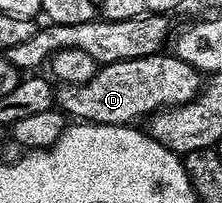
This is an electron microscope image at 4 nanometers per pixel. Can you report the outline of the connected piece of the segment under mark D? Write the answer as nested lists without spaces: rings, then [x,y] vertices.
[[[169,51],[155,55],[143,55],[143,59],[123,59],[119,63],[111,63],[98,68],[95,75],[87,83],[58,84],[55,89],[55,105],[65,114],[66,118],[76,119],[90,125],[128,125],[137,120],[148,119],[161,109],[174,109],[196,97],[203,84],[202,74],[191,63],[179,59]]]

